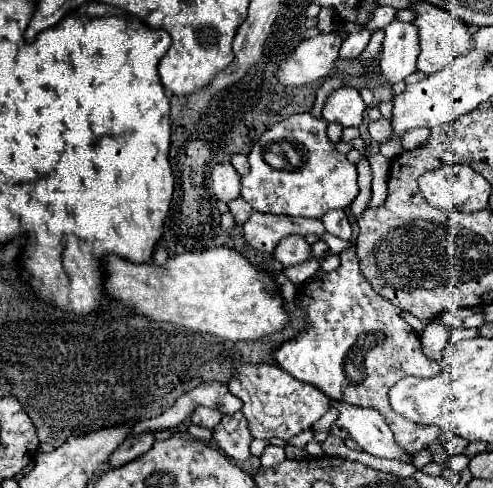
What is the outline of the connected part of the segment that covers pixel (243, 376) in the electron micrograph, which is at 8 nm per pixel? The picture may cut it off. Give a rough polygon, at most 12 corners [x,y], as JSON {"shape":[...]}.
{"shape":[[237,364],[253,438],[291,440],[329,398],[279,366]]}

